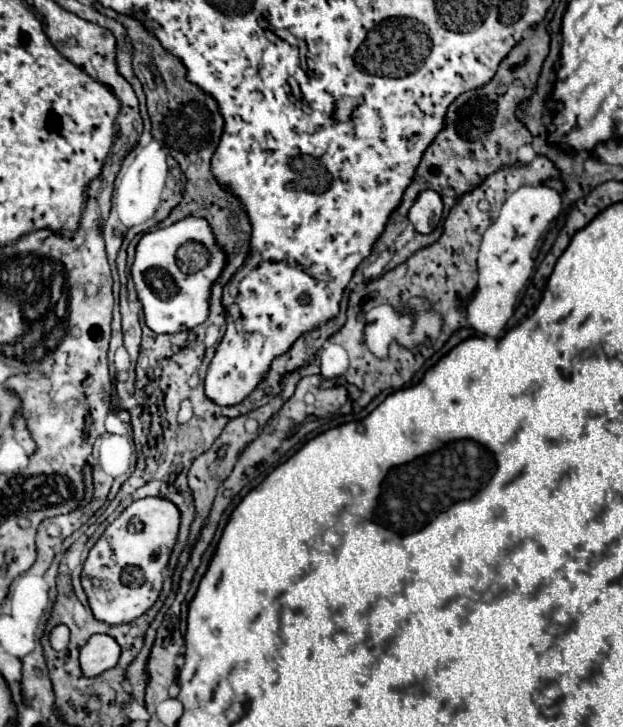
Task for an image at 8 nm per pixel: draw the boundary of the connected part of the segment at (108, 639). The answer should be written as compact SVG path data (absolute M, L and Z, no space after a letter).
M93 634L81 648L81 670L85 676L99 676L119 662L121 648L113 636Z

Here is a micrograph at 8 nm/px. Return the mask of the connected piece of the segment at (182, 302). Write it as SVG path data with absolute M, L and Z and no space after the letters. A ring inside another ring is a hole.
M187 216L167 228L147 232L137 244L131 268L147 326L157 334L173 334L203 324L209 316L211 288L227 262L227 250L215 240L211 226L203 218ZM185 236L191 236L191 240ZM181 238L185 242L179 242Z

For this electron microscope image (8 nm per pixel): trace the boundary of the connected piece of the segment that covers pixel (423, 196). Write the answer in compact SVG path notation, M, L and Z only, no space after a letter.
M425 190L419 194L417 202L409 210L409 220L419 234L429 234L437 228L443 214L443 200L435 190Z

